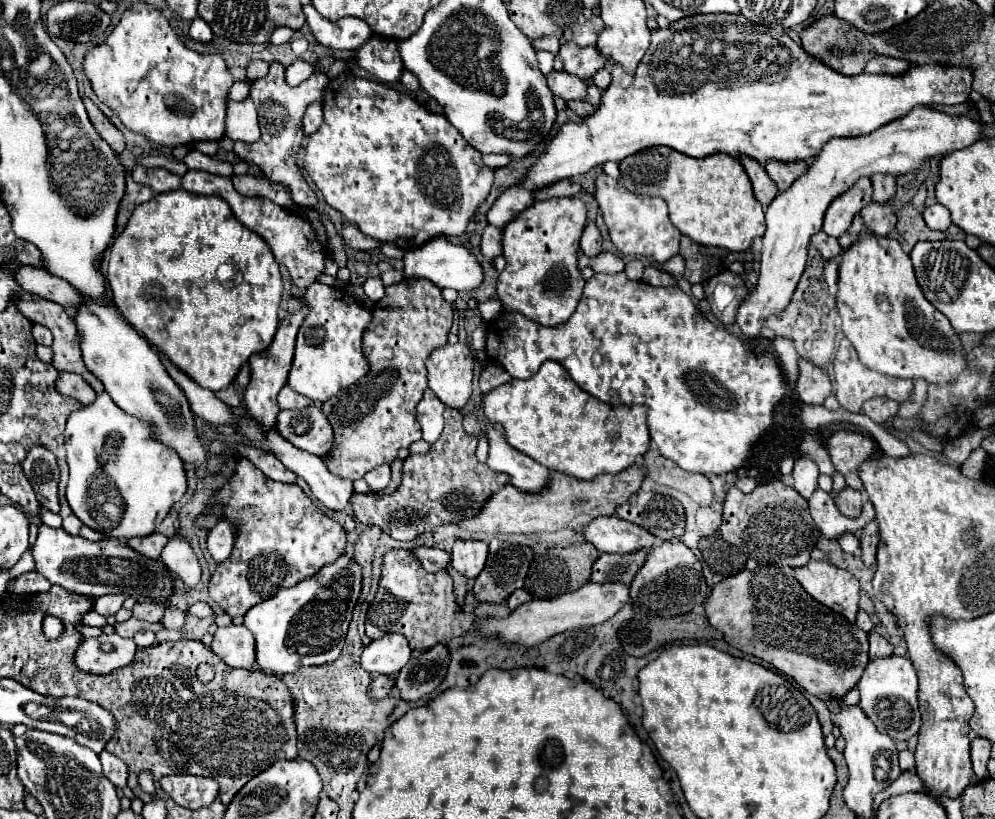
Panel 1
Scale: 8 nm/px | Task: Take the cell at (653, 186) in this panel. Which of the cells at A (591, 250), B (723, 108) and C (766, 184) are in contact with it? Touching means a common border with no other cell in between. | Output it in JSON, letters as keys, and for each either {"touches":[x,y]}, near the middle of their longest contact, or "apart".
{"A":"apart","B":{"touches":[681,153]},"C":{"touches":[751,183]}}

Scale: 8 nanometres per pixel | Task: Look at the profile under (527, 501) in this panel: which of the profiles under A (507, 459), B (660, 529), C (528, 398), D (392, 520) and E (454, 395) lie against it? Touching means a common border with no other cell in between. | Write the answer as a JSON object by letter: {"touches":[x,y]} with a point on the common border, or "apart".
{"A":{"touches":[531,491]},"B":{"touches":[626,501]},"C":{"touches":[595,476]},"D":{"touches":[483,504]},"E":"apart"}

